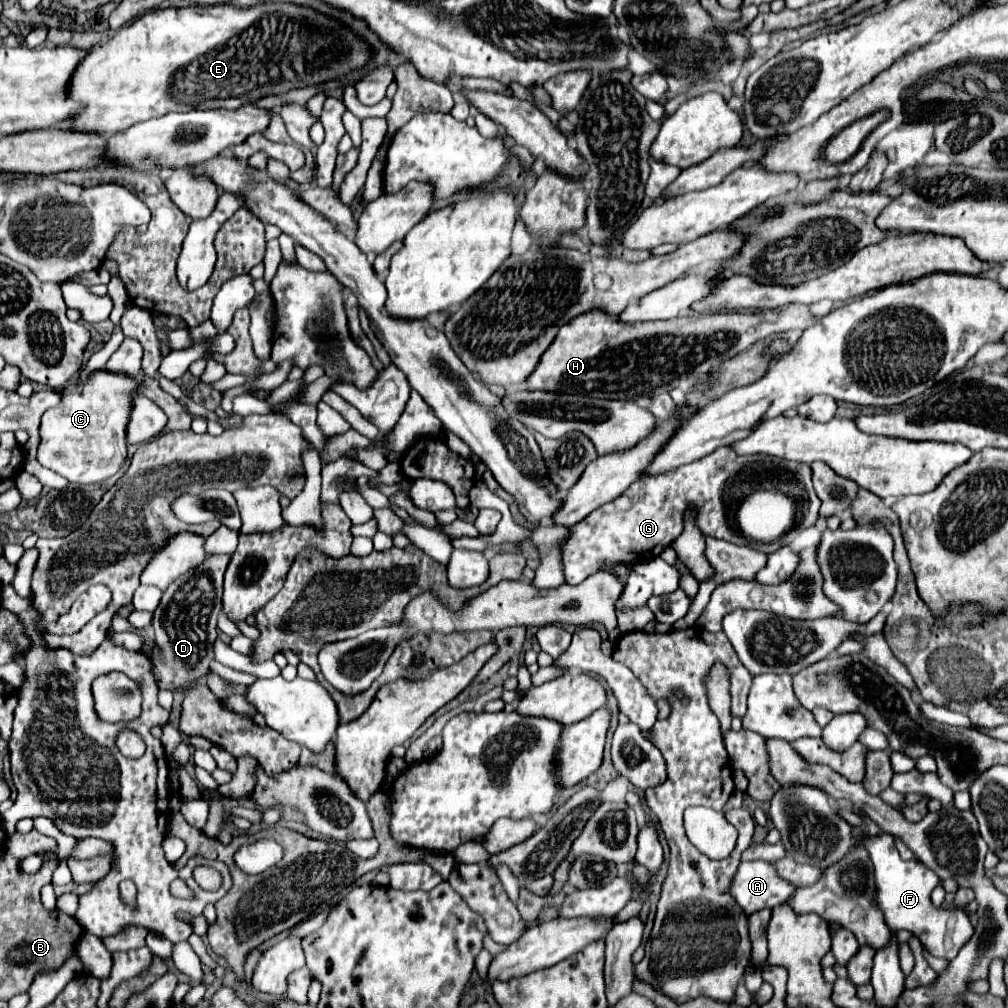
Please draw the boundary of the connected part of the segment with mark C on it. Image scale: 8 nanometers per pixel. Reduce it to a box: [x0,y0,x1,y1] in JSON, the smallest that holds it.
[38,371,138,483]

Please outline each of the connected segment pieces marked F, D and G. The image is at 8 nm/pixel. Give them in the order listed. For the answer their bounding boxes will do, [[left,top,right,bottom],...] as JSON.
[[864,833,974,961],[154,555,230,689],[564,447,820,585]]

